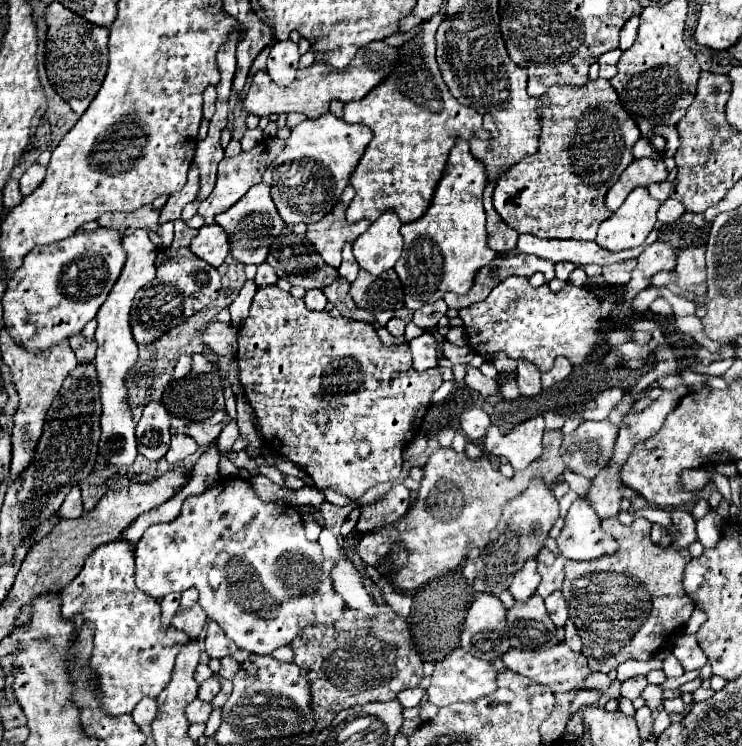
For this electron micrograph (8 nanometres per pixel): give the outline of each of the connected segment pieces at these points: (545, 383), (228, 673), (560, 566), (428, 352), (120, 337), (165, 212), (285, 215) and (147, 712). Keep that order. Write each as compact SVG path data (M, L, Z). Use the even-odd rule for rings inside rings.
M558 356L554 360L554 366L548 372L542 372L542 388L550 388L562 380L566 380L572 372L572 364L568 362L568 358Z
M226 656L226 658L222 658L220 662L222 662L222 668L220 668L218 674L220 674L222 678L228 678L228 680L230 680L230 678L240 670L240 664L238 664L232 656Z
M558 556L552 566L538 564L538 572L542 576L542 582L540 582L536 594L546 598L548 594L552 594L554 590L558 590L562 586L562 582L564 582L564 564L566 564L564 556Z
M424 332L422 336L410 340L410 350L414 358L414 370L422 372L438 366L438 344L432 334Z
M136 230L134 234L122 238L122 246L126 252L126 264L124 270L114 284L112 292L108 294L106 302L102 304L96 320L96 340L98 340L98 352L96 352L96 370L100 378L100 400L102 400L102 436L100 436L100 454L104 454L110 464L114 466L128 466L136 460L138 448L136 448L136 422L132 420L130 406L126 402L126 384L124 378L134 366L138 358L138 344L132 336L130 328L130 310L132 310L132 300L140 288L144 288L152 278L156 278L156 254L158 248L154 242L148 238L146 230Z
M192 164L192 166L190 166L190 172L188 172L188 182L186 182L186 186L184 186L180 192L174 192L174 194L168 198L166 206L160 210L160 222L174 222L174 220L181 218L182 208L184 208L188 202L194 200L196 190L198 190L198 170L196 170L196 166Z
M328 112L316 120L304 120L302 124L292 128L290 138L286 140L286 150L280 152L274 166L270 166L262 178L262 182L272 188L272 200L276 204L278 214L284 220L284 224L298 224L298 222L312 224L312 222L322 220L340 202L340 196L342 196L344 188L348 186L350 176L352 176L356 164L360 162L366 146L370 144L372 136L374 134L368 126L348 124L342 118L336 118L332 112Z
M144 698L132 712L132 718L138 726L144 726L144 724L152 724L152 720L156 718L156 712L158 712L158 702L154 698Z

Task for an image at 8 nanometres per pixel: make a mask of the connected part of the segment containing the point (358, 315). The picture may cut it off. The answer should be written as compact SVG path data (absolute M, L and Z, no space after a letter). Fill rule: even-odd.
M338 278L334 280L332 284L324 286L322 292L326 294L328 302L332 302L342 316L348 316L352 320L360 320L360 322L368 322L368 324L374 324L374 328L380 328L380 324L374 320L374 316L368 312L368 310L360 310L356 308L352 296L348 294L350 292L350 282L346 278Z

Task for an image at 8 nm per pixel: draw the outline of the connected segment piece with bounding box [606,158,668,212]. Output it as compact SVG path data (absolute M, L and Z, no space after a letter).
M640 158L634 160L618 178L618 182L608 190L606 194L606 206L614 212L620 208L620 204L626 200L626 196L638 188L648 186L652 182L664 182L668 178L668 170L662 160L654 158Z

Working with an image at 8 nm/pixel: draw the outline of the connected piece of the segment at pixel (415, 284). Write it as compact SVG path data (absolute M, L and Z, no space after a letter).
M458 138L436 188L432 206L420 220L400 228L404 236L404 254L394 270L404 288L406 308L422 308L428 302L442 300L446 292L466 294L472 288L478 270L496 258L496 252L488 246L486 214L482 208L484 188L484 166L472 158L468 142Z

